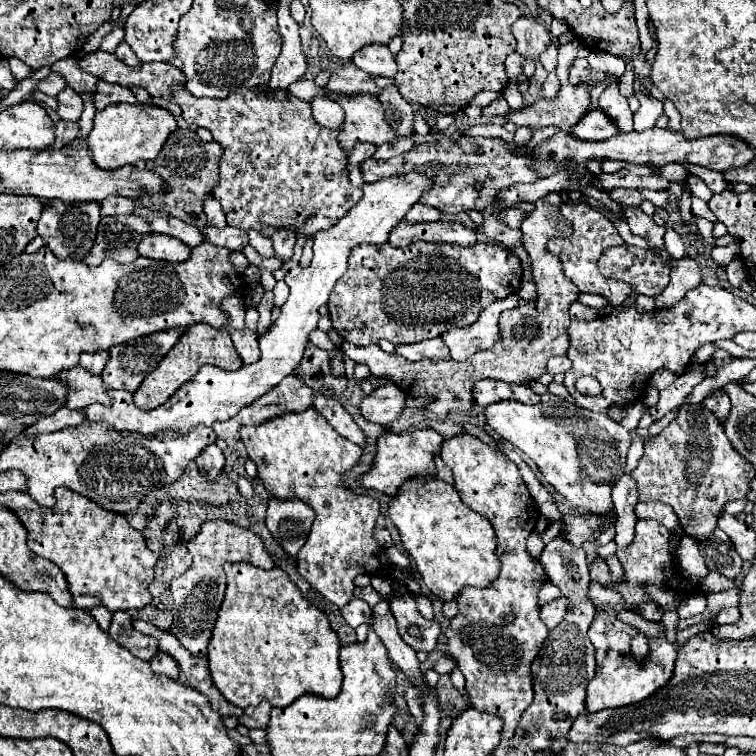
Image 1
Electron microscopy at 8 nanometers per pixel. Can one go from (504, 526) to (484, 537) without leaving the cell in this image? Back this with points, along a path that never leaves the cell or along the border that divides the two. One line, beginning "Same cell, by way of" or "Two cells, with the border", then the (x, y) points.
Two cells, with the border (465, 503), (470, 509), (488, 519), (496, 532), (498, 540), (497, 556), (501, 561), (500, 574)

